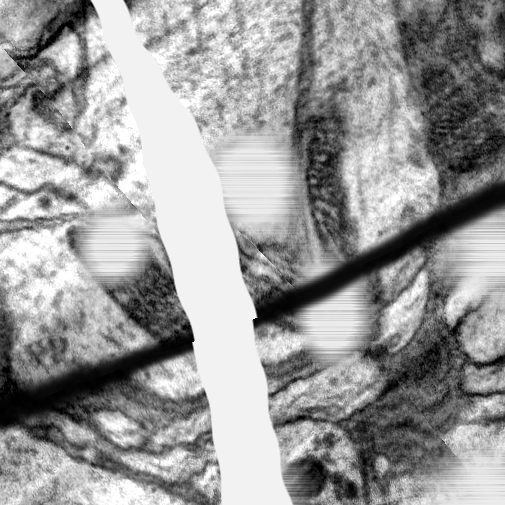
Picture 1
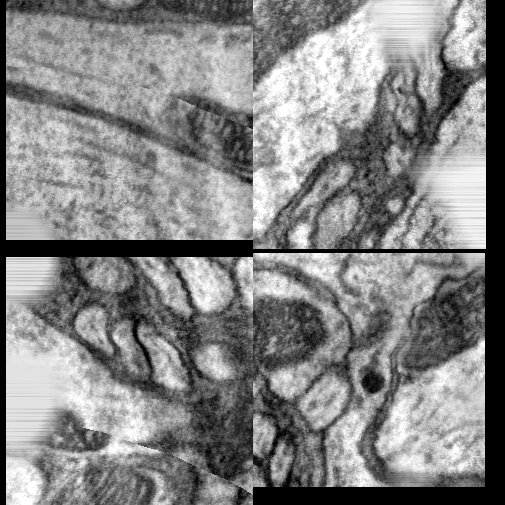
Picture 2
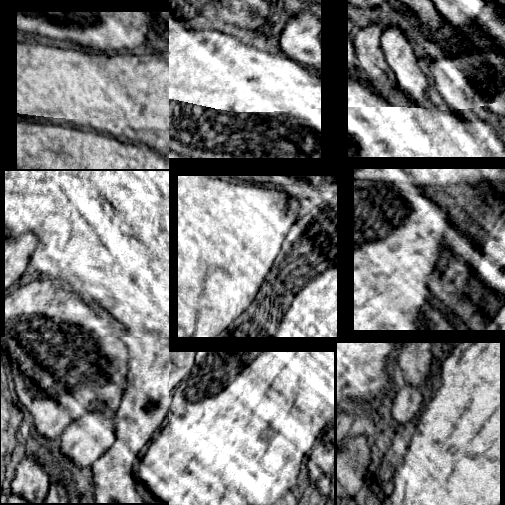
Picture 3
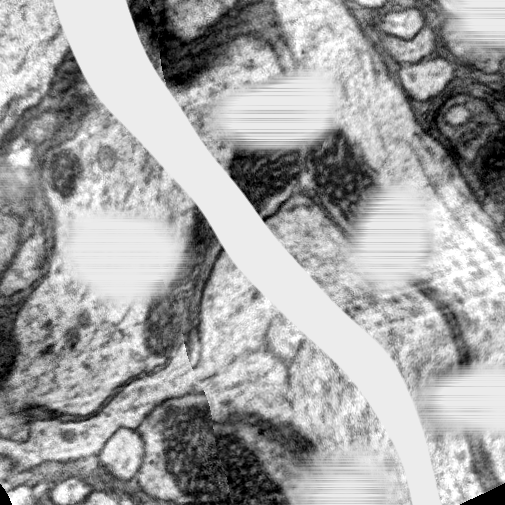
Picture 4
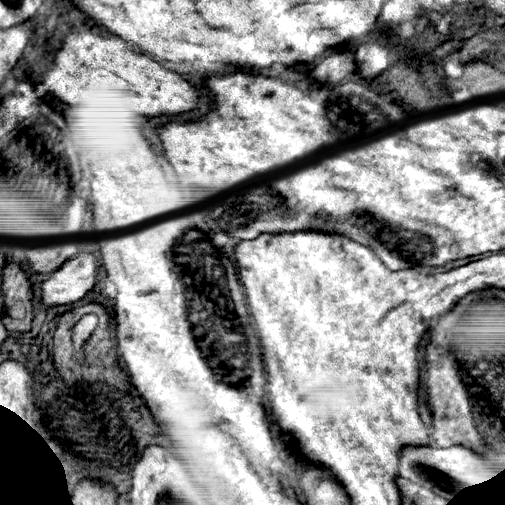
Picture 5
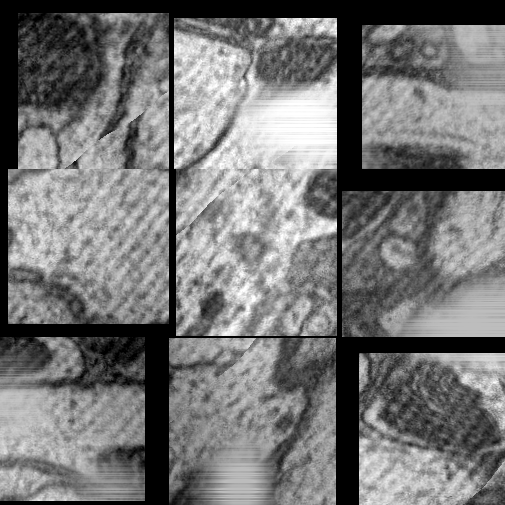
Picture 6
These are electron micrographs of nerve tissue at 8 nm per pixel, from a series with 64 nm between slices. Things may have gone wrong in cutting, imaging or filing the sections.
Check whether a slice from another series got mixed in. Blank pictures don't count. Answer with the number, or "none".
none

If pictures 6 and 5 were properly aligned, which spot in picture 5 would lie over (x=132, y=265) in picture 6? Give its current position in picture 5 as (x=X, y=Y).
(x=347, y=310)

